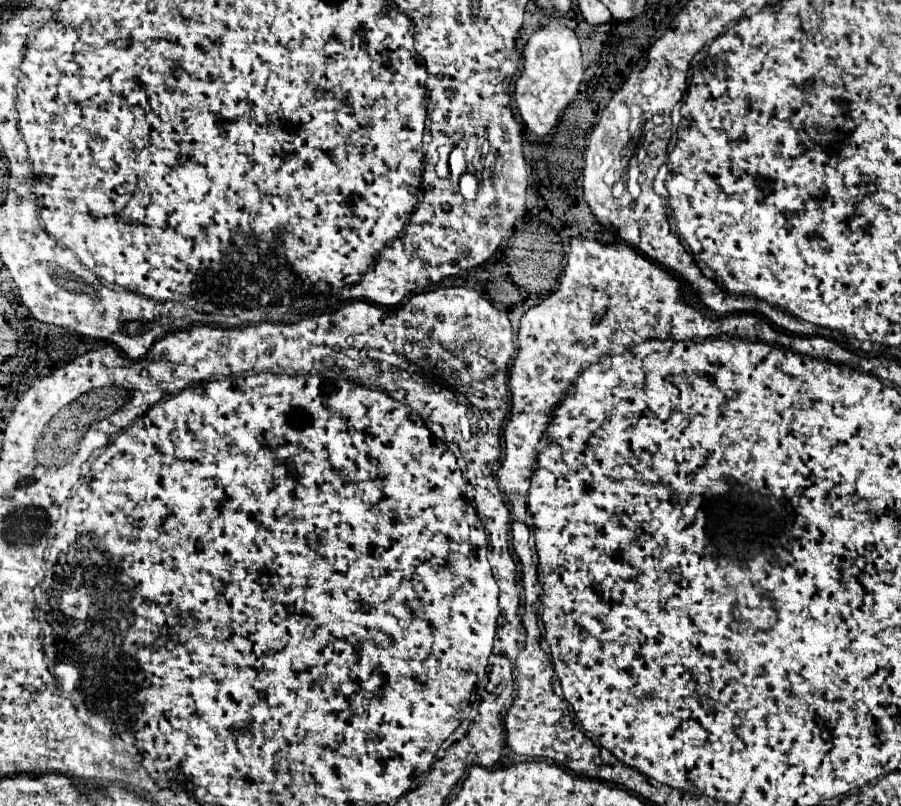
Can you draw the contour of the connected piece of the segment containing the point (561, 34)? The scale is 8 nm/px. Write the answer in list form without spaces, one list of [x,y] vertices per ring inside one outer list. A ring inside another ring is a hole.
[[[549,18],[549,26],[539,28],[529,38],[523,56],[525,56],[523,74],[519,76],[515,86],[517,110],[525,126],[533,134],[547,136],[555,128],[561,112],[569,106],[569,102],[577,94],[579,82],[583,78],[581,48],[577,34],[571,28],[567,28],[559,18]]]

